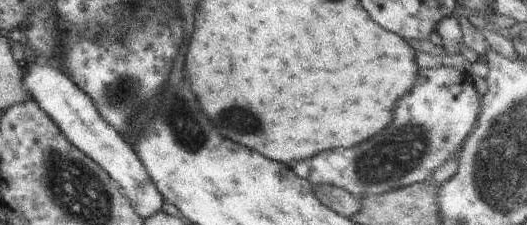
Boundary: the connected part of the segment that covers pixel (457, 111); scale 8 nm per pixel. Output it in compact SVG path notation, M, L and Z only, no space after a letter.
M443 64L433 68L419 68L409 91L395 103L391 123L377 135L351 149L321 151L319 155L315 155L311 159L307 181L312 185L312 189L316 186L337 186L359 199L363 199L364 196L381 195L412 183L429 181L435 169L443 167L449 159L459 159L462 144L474 129L480 113L480 96L468 72Z

